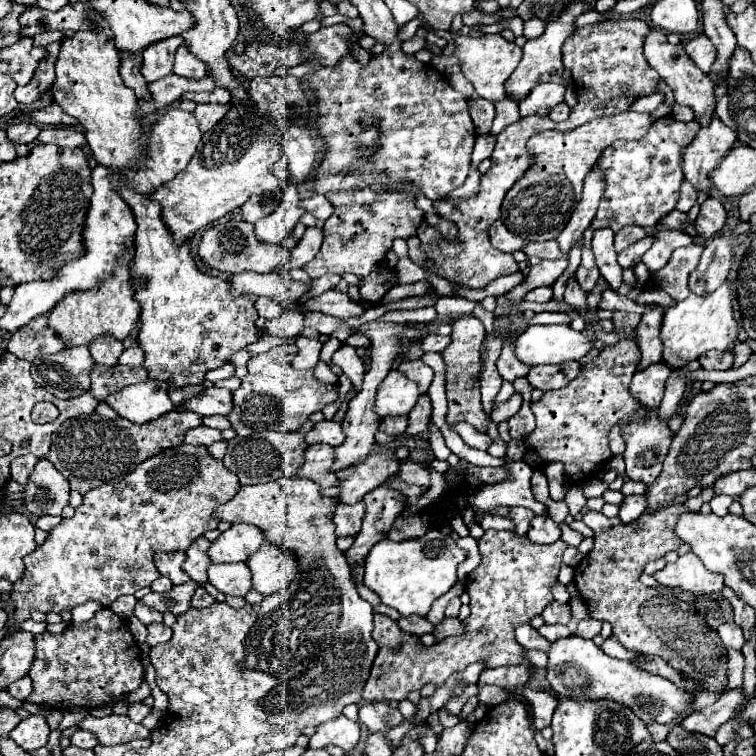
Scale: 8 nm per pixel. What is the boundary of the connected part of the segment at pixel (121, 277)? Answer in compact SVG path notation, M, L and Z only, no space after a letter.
M133 246L127 248L123 254L119 254L119 262L115 262L111 278L99 282L99 286L93 286L87 292L71 292L55 304L49 314L49 326L67 342L67 346L87 346L101 334L113 334L117 340L125 340L137 326L141 307L134 299L135 286L129 272L134 254Z

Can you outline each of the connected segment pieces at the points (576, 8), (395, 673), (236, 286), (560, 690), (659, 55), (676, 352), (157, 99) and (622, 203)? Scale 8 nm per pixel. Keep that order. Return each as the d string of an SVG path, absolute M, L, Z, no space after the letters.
M585 2L573 4L567 12L561 14L559 20L547 24L547 30L545 30L543 36L539 36L539 38L535 38L535 40L527 40L527 44L523 46L523 58L521 58L519 66L515 68L515 72L511 74L511 78L507 80L507 86L505 86L507 98L511 98L513 102L521 102L521 100L527 96L527 92L531 92L533 86L537 86L537 84L543 82L545 78L551 78L553 82L559 82L559 84L565 84L565 86L569 84L569 82L563 78L563 70L565 70L565 68L563 68L563 62L561 62L561 46L563 46L563 42L575 32L573 22L575 22L575 18L577 18L579 14L583 14L585 10L589 10Z
M485 530L479 540L481 564L467 576L467 594L471 596L471 616L465 620L467 632L463 636L443 638L441 642L425 648L417 636L399 630L397 622L389 616L375 614L373 638L379 644L379 654L373 662L371 676L363 688L365 702L379 700L405 700L411 690L421 690L425 684L443 686L453 672L461 672L471 662L485 662L487 668L529 664L523 656L523 646L515 640L515 626L529 622L553 602L551 588L557 580L561 556L567 544L557 540L549 546L533 544L527 536L517 536L509 530Z
M241 272L233 274L229 278L231 284L231 294L233 296L267 296L279 304L287 302L297 302L299 296L303 296L309 286L295 282L289 274L257 274L257 272Z
M567 636L555 640L551 644L551 650L547 650L547 658L549 658L547 682L555 694L565 698L589 700L589 702L609 698L633 710L643 722L659 722L659 724L669 724L685 708L693 706L691 694L681 692L667 678L637 668L627 660L609 658L599 646L595 646L593 640L585 640L579 636Z
M651 30L651 34L647 34L647 38L645 38L643 54L645 54L645 60L649 62L649 66L655 68L657 74L673 88L675 102L685 104L685 106L693 106L695 120L703 118L703 122L699 122L699 124L709 126L713 112L715 112L715 108L711 106L711 80L691 62L691 58L687 58L683 44L669 44L667 36L661 30Z
M725 282L709 296L689 294L685 300L665 310L663 326L661 326L661 342L663 342L663 362L669 368L681 368L691 360L697 360L701 354L709 350L727 352L733 350L737 340L737 322L731 310L731 292Z
M169 74L167 78L159 78L149 84L151 90L151 102L137 102L139 104L139 118L145 118L153 110L165 108L171 102L179 100L185 92L203 92L217 88L211 76L205 76L203 80L187 80L175 74Z
M665 116L651 124L651 130L633 142L615 142L599 158L597 166L607 176L607 190L601 198L595 220L591 222L593 230L609 226L619 232L623 226L637 224L643 228L659 226L659 220L669 214L679 198L679 186L683 182L681 172L681 150L691 144L699 124L679 122L673 116Z

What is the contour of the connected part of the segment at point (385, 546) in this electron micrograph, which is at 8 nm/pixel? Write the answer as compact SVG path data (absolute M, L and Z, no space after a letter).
M429 530L425 536L393 542L389 538L375 544L365 562L363 582L381 598L383 604L395 608L401 616L425 616L431 604L457 582L457 564L465 560L465 552L457 548L451 536Z

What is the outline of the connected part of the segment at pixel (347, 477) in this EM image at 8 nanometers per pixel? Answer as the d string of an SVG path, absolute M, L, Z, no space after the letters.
M381 446L375 448L373 454L357 466L345 468L337 472L339 478L339 502L343 504L357 504L363 500L365 494L379 488L387 478L399 472L399 462L391 458L393 448Z

